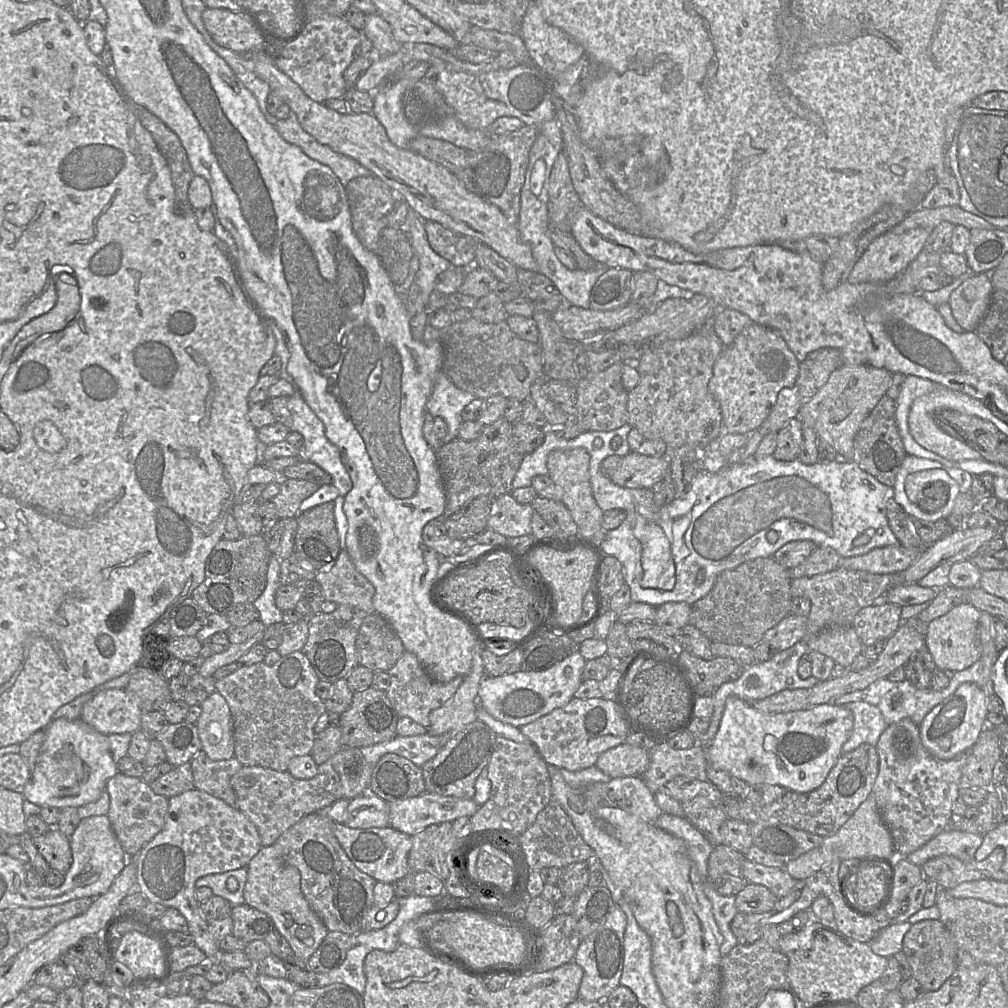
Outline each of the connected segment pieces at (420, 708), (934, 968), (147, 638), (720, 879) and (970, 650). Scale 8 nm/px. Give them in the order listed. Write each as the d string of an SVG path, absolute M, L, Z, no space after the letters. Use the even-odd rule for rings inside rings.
M404 651L387 672L391 682L386 694L399 718L408 717L426 729L430 726L431 711L450 700L464 680L464 676L458 676L447 683L434 681L419 663L417 657L408 651Z
M936 919L914 923L904 935L902 951L905 953L914 977L925 992L938 990L956 969L956 943L945 925Z
M148 632L143 635L142 652L136 667L160 673L171 657L169 652L169 635L158 635Z
M714 845L708 859L708 879L722 896L736 896L749 882L742 873L746 857L727 845Z
M964 603L927 625L925 647L931 654L935 666L942 671L958 672L971 667L981 657L978 620L981 611Z

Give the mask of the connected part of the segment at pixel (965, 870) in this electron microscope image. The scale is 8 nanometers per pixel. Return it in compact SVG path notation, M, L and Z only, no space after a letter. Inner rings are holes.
M953 856L932 858L921 868L924 878L938 882L944 889L951 889L962 882L984 879L981 871L968 868L963 861Z

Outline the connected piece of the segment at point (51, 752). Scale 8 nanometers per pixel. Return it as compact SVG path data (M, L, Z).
M80 718L70 721L54 719L46 728L36 765L29 781L21 789L24 798L39 807L80 807L96 801L107 781L118 772L107 735L96 731Z

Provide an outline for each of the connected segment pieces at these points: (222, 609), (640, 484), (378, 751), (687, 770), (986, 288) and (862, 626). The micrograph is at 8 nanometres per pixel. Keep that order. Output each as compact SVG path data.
M262 534L220 540L205 564L205 578L192 592L192 598L208 614L226 615L236 605L253 603L264 591L272 553Z
M630 452L621 458L609 479L616 485L630 489L652 489L669 474L669 459Z
M429 733L416 736L395 736L394 738L360 748L366 762L373 768L386 754L402 756L418 767L435 757L445 745L446 736L431 736Z
M667 742L654 744L649 751L649 765L641 778L652 793L677 776L708 781L708 761L701 744L688 749L674 749Z
M989 274L970 276L950 295L952 314L965 331L976 331L989 309L994 291Z
M878 602L861 609L852 627L863 645L886 641L900 626L901 607Z

